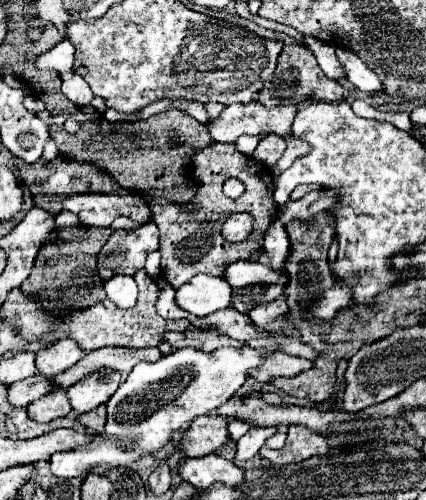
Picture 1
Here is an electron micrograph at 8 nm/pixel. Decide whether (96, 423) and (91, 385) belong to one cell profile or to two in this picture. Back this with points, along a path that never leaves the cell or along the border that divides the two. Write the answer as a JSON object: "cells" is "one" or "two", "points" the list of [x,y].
{"cells":"two","points":[[79,415],[91,412],[92,410],[94,410],[94,408],[98,408],[98,406],[105,404]]}

